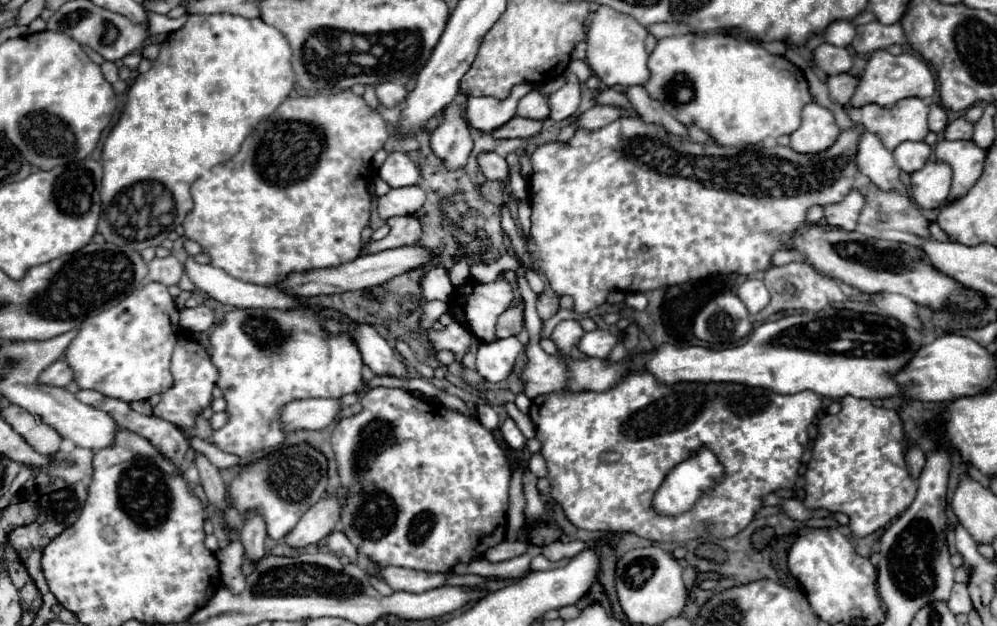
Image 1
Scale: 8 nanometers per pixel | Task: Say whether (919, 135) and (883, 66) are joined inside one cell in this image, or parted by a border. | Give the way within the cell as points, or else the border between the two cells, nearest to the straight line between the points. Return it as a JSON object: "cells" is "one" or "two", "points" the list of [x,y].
{"cells":"two","points":[[847,109],[875,104],[889,110],[901,99],[920,97],[921,99],[929,100]]}

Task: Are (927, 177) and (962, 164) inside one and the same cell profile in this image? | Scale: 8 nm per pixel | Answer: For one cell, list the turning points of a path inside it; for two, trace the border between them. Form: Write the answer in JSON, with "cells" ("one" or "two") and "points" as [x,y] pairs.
{"cells":"two","points":[[933,158],[945,161],[945,163],[949,163],[949,165],[952,167],[953,178],[948,202]]}

